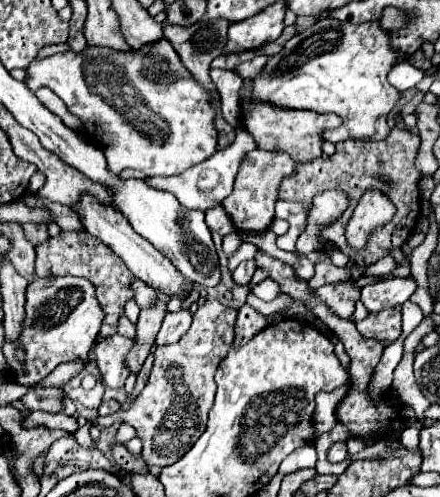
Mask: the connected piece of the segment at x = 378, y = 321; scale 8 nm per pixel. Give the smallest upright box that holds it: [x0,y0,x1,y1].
[355,310,401,346]

